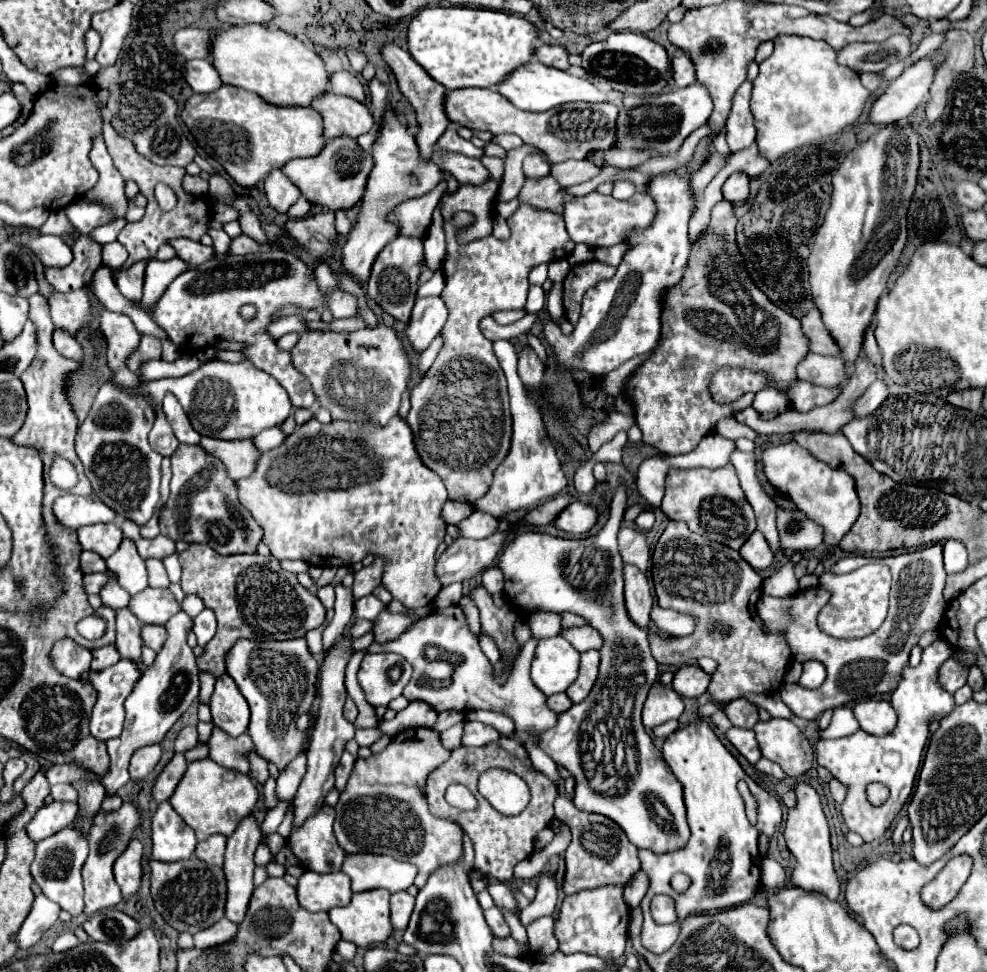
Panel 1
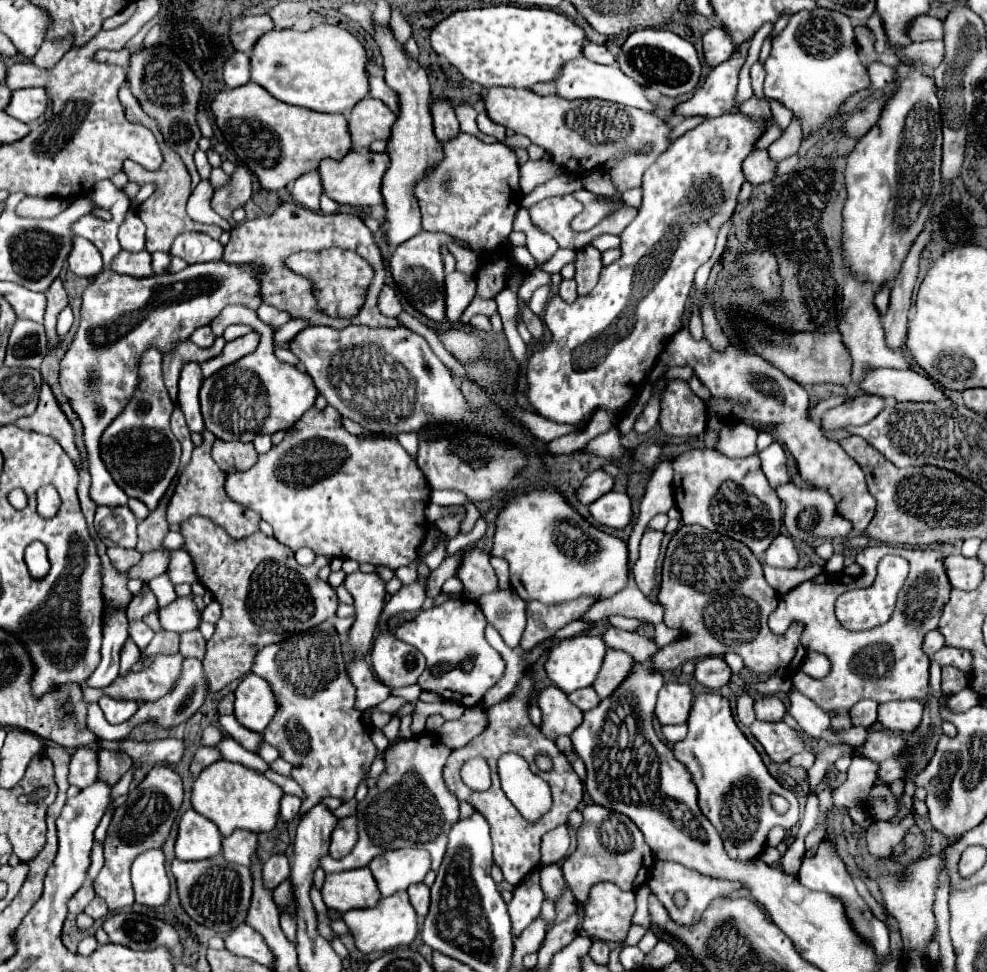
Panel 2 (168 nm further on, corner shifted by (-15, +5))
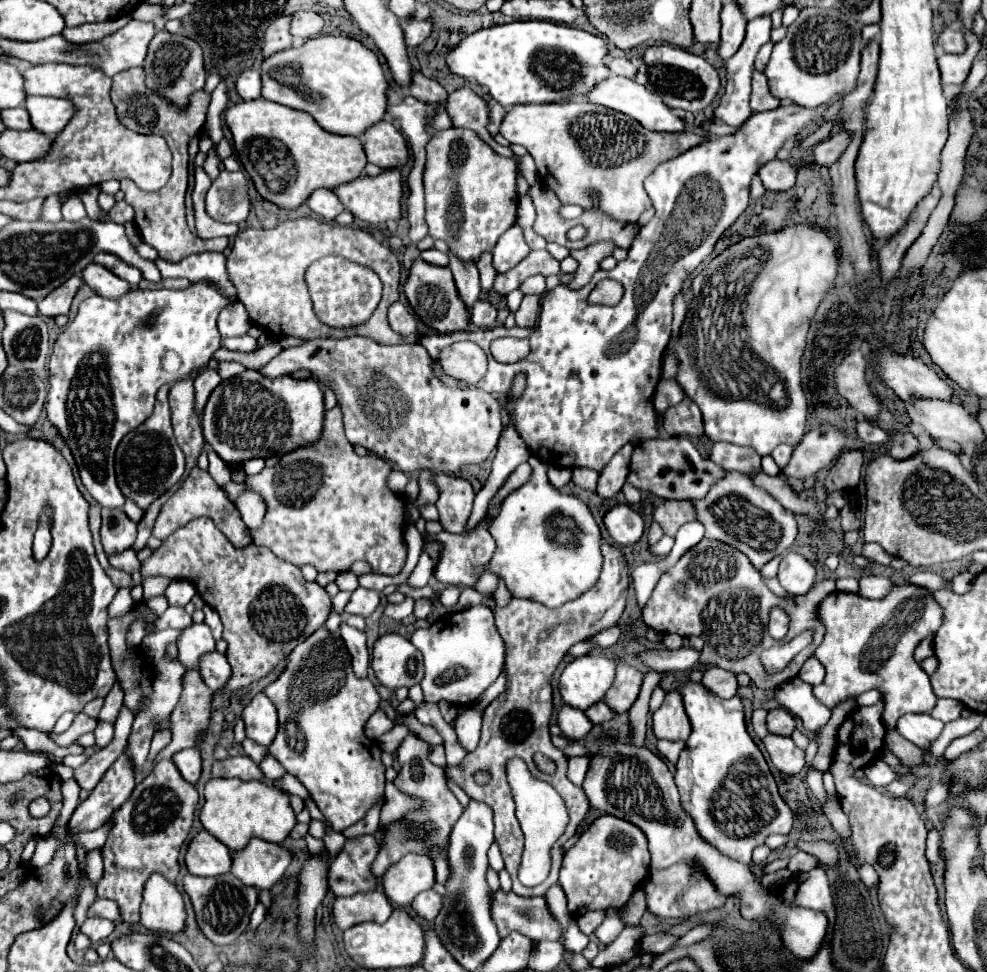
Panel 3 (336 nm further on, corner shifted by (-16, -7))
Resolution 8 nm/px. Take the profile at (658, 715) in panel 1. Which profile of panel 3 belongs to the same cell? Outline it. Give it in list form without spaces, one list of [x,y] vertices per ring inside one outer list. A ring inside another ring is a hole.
[[[672,690],[666,694],[662,706],[652,714],[652,730],[656,738],[664,738],[664,740],[686,740],[692,732],[690,728],[690,720],[684,712],[682,706],[682,696],[678,690]]]

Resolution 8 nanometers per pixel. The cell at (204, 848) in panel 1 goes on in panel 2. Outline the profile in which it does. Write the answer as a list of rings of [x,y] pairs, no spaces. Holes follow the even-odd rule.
[[[235,830],[231,836],[223,838],[223,856],[235,864],[249,866],[251,854],[257,850],[257,834],[247,830]]]

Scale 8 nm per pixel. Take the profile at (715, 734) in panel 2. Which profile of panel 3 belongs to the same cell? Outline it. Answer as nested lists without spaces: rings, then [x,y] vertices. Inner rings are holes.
[[[682,682],[680,686],[682,702],[686,708],[686,714],[692,722],[692,734],[686,740],[686,747],[680,753],[680,760],[676,764],[676,786],[680,790],[680,802],[682,808],[692,816],[694,828],[708,844],[716,846],[724,856],[750,864],[752,850],[758,844],[764,844],[766,836],[770,834],[788,834],[794,824],[794,814],[788,808],[788,804],[780,798],[776,780],[772,772],[768,770],[768,764],[754,744],[752,736],[746,730],[744,720],[744,704],[740,696],[734,696],[730,700],[722,700],[714,692],[706,690],[702,684],[696,682]]]

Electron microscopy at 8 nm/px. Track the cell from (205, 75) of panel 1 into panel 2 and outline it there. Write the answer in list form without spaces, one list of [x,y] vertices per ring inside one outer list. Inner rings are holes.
[[[235,52],[223,64],[223,80],[227,88],[237,88],[249,82],[249,56],[245,52]]]

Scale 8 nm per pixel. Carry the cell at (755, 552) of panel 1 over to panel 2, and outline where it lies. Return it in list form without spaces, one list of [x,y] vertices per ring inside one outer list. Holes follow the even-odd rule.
[[[779,534],[771,542],[771,548],[767,548],[763,562],[767,566],[777,566],[777,568],[795,568],[797,566],[797,550],[795,550],[793,540],[789,536]]]

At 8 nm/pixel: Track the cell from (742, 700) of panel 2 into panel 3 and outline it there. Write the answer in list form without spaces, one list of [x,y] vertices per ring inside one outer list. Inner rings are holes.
[[[762,708],[754,710],[754,714],[752,714],[752,726],[754,726],[754,732],[758,734],[758,738],[764,738],[770,734],[766,728],[766,714],[768,714],[768,710],[762,710]]]

